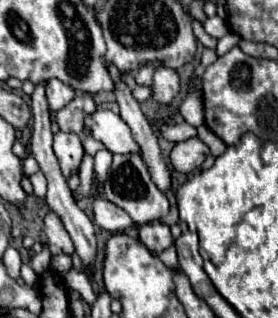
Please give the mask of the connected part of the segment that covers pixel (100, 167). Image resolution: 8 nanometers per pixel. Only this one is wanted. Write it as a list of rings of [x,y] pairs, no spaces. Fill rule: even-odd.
[[[103,149],[103,151],[99,151],[99,153],[95,155],[95,175],[97,175],[99,183],[105,181],[107,171],[111,169],[111,157],[113,157],[113,153],[109,153],[107,149]]]

